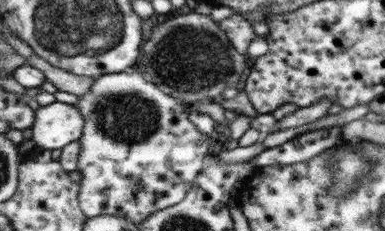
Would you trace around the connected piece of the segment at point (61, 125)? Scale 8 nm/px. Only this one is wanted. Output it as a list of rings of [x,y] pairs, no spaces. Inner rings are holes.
[[[55,101],[37,110],[33,140],[39,150],[66,148],[84,136],[86,117],[78,105]]]

